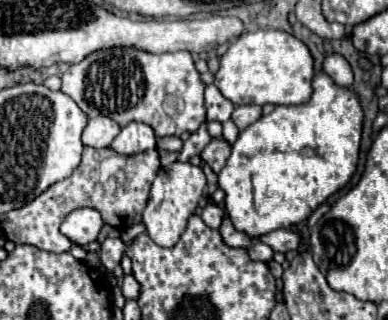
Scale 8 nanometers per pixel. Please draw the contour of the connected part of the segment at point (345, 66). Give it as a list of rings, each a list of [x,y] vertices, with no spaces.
[[[328,53],[328,55],[324,57],[322,67],[324,67],[324,73],[328,73],[338,85],[350,87],[350,85],[354,83],[352,67],[350,67],[350,63],[348,63],[342,55],[338,55],[338,53]]]

